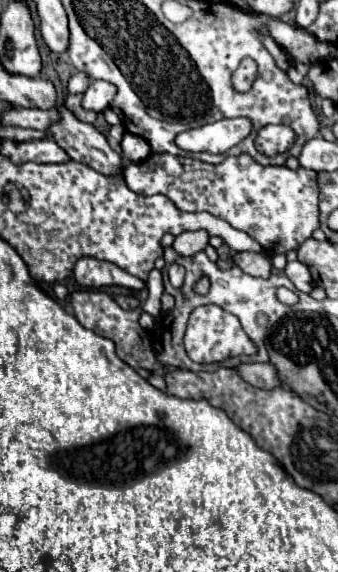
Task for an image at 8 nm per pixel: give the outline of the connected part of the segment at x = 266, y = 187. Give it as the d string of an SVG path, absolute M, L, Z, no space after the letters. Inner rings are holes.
M150 154L142 162L128 162L122 176L128 188L138 194L144 194L144 196L164 194L182 212L208 212L216 218L226 220L236 230L242 230L248 236L252 236L264 248L268 256L286 254L290 250L296 250L318 228L316 172L302 168L302 166L298 170L290 170L286 166L262 166L248 154L228 156L220 164L206 164L194 158L182 158L182 156L170 156L170 154ZM204 172L210 172L214 178L204 178ZM182 174L190 174L190 178L182 180Z

